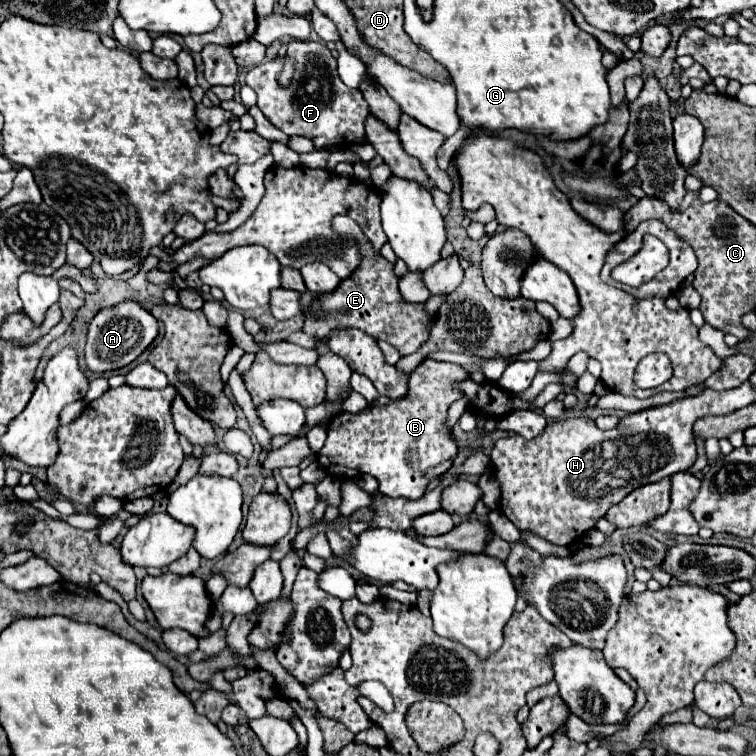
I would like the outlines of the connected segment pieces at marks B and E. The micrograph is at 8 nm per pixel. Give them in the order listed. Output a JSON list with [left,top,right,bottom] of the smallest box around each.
[[317,358,471,498],[305,216,433,356]]

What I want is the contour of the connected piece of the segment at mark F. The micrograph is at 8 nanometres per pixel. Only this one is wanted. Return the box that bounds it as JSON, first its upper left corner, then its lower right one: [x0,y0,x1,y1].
[245,40,369,150]

